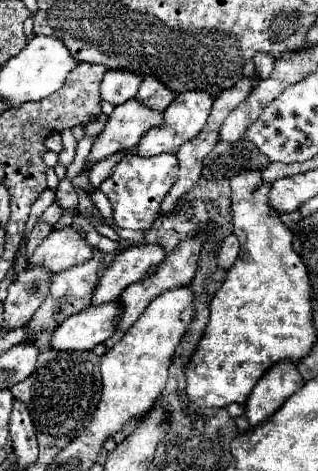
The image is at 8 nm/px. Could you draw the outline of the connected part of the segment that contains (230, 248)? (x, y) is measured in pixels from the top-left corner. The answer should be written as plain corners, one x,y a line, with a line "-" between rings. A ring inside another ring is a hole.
229,234
229,236
223,240
221,248
219,248
219,254
217,254
217,268
229,270
229,268
233,266
233,262
235,262
237,254
239,254
239,240
237,240
235,234

